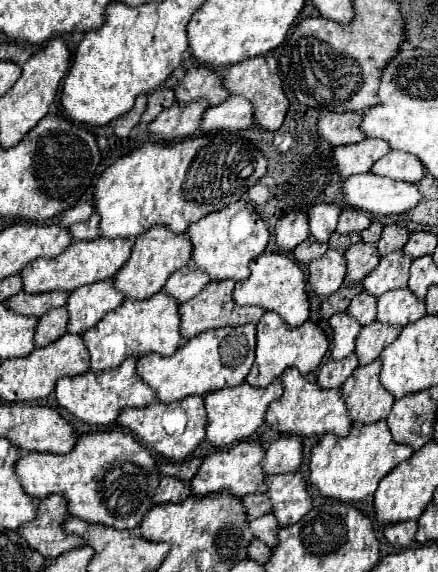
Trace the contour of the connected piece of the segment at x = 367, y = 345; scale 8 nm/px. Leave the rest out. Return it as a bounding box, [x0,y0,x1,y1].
[355,321,403,365]

